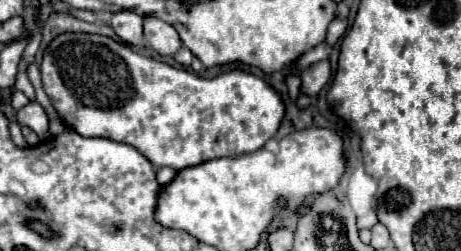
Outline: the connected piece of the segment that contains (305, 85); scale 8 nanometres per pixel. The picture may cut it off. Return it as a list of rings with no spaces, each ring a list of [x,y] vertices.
[[[327,60],[317,62],[301,72],[301,92],[307,96],[317,96],[319,90],[329,82],[331,66]]]

